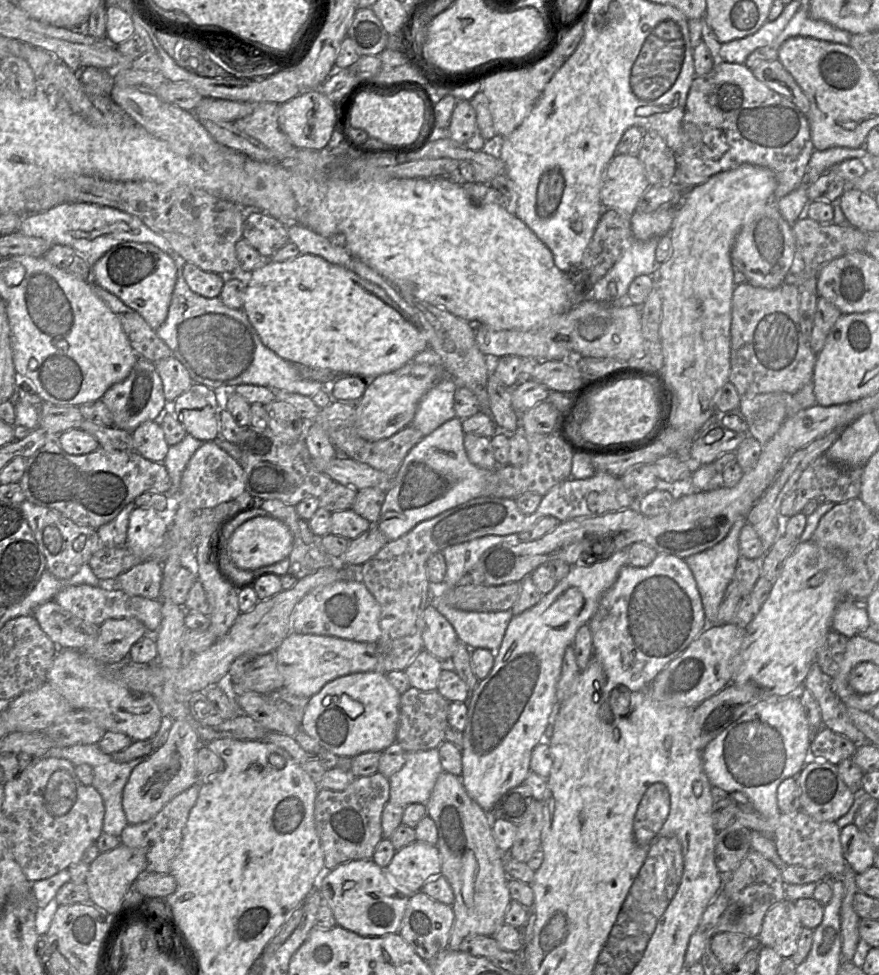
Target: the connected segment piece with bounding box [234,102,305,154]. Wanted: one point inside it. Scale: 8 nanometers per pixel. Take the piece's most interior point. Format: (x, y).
(263, 125)

